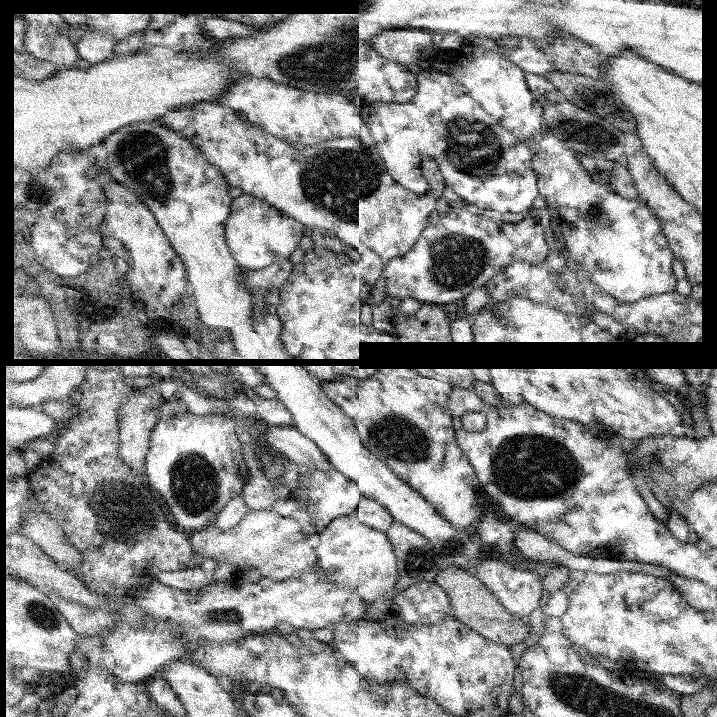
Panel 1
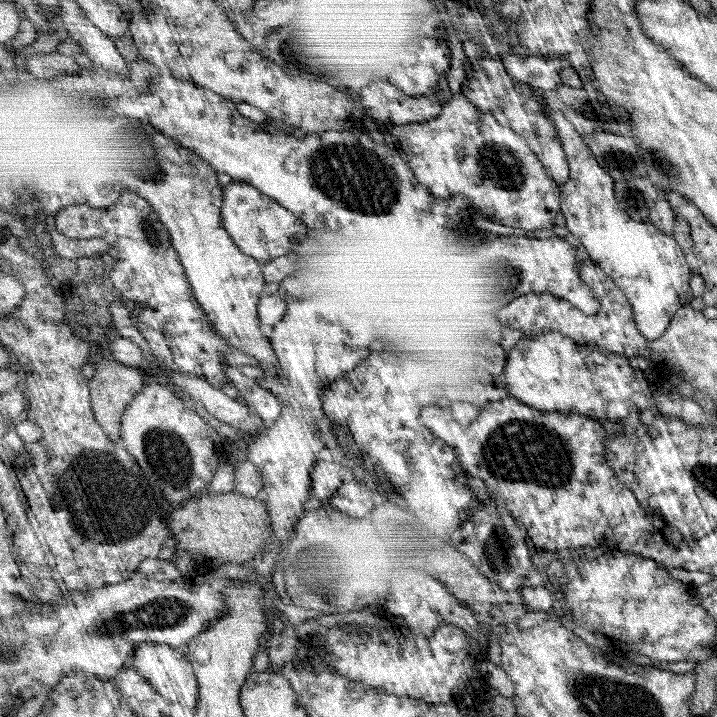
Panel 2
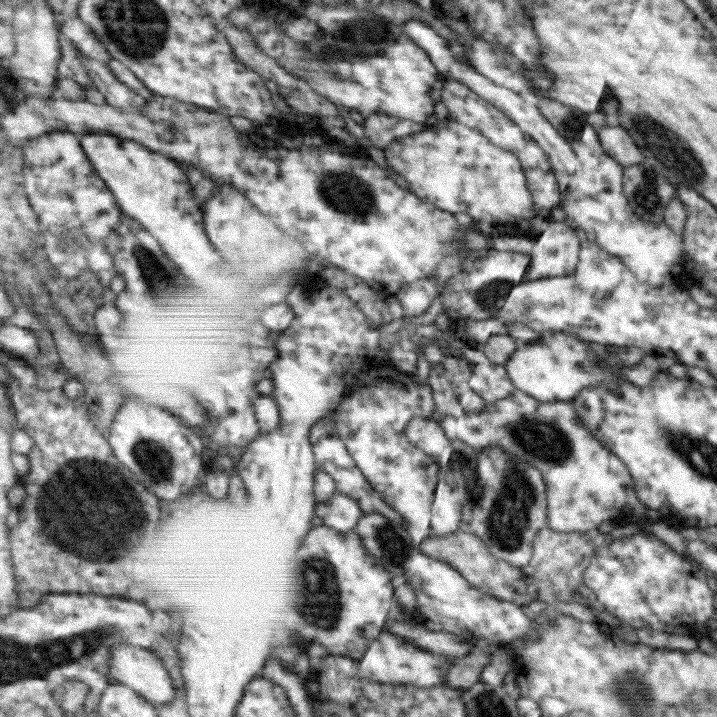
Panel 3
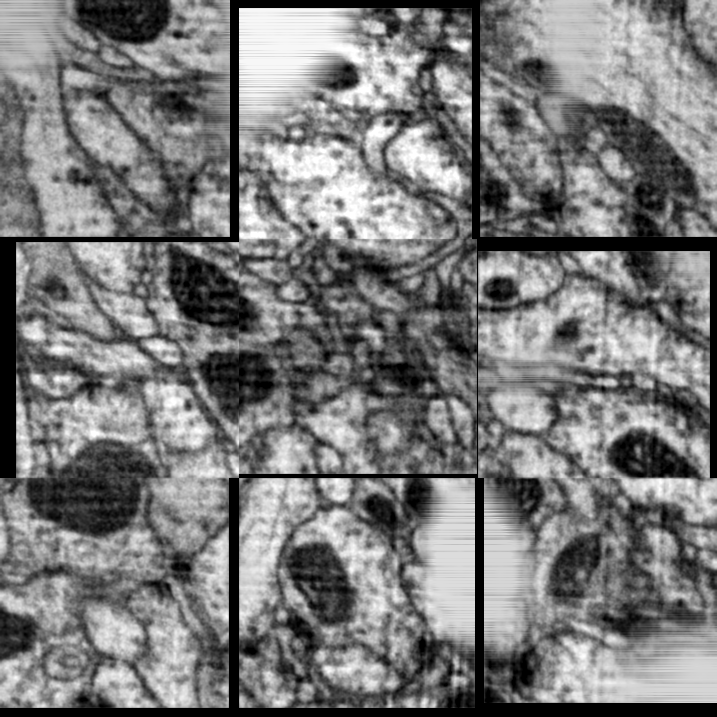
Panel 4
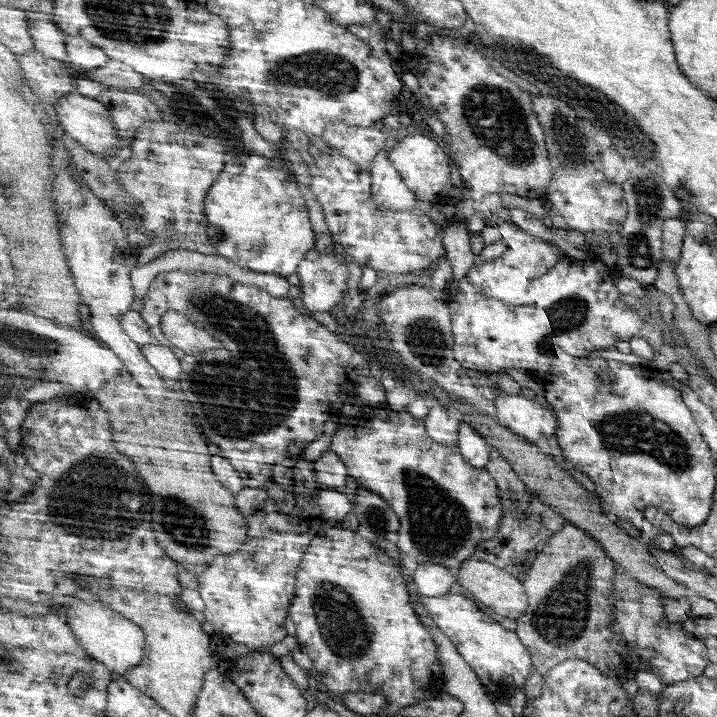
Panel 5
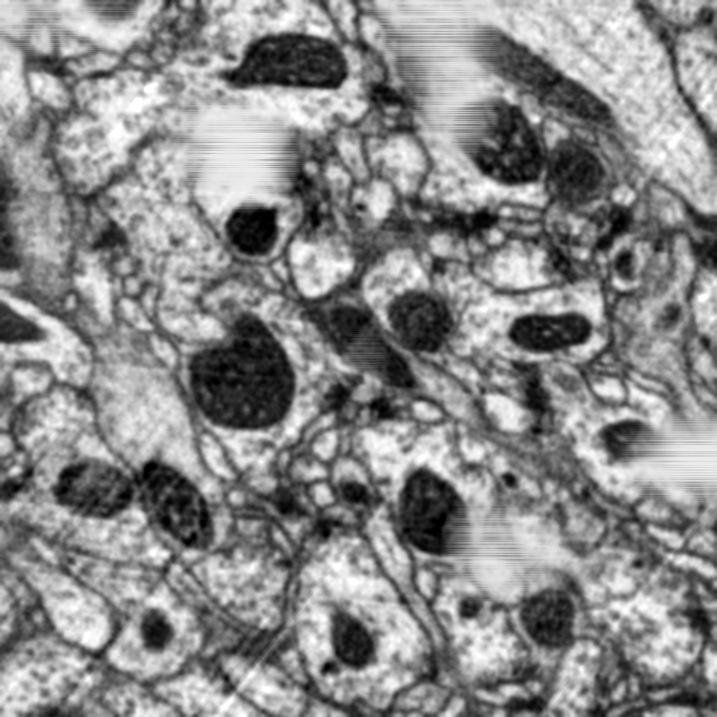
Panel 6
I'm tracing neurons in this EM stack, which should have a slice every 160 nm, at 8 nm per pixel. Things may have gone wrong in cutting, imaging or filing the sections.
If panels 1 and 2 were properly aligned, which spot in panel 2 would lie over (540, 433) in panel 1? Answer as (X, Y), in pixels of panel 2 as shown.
(527, 420)

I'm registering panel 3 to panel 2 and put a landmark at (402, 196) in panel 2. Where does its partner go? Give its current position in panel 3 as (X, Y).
(396, 211)

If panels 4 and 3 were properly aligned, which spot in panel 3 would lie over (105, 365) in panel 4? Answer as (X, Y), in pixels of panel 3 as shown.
(84, 378)

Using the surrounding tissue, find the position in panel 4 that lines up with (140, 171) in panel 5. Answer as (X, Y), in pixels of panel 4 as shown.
(124, 157)

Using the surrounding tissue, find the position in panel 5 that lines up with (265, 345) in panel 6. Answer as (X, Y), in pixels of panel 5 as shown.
(271, 356)

